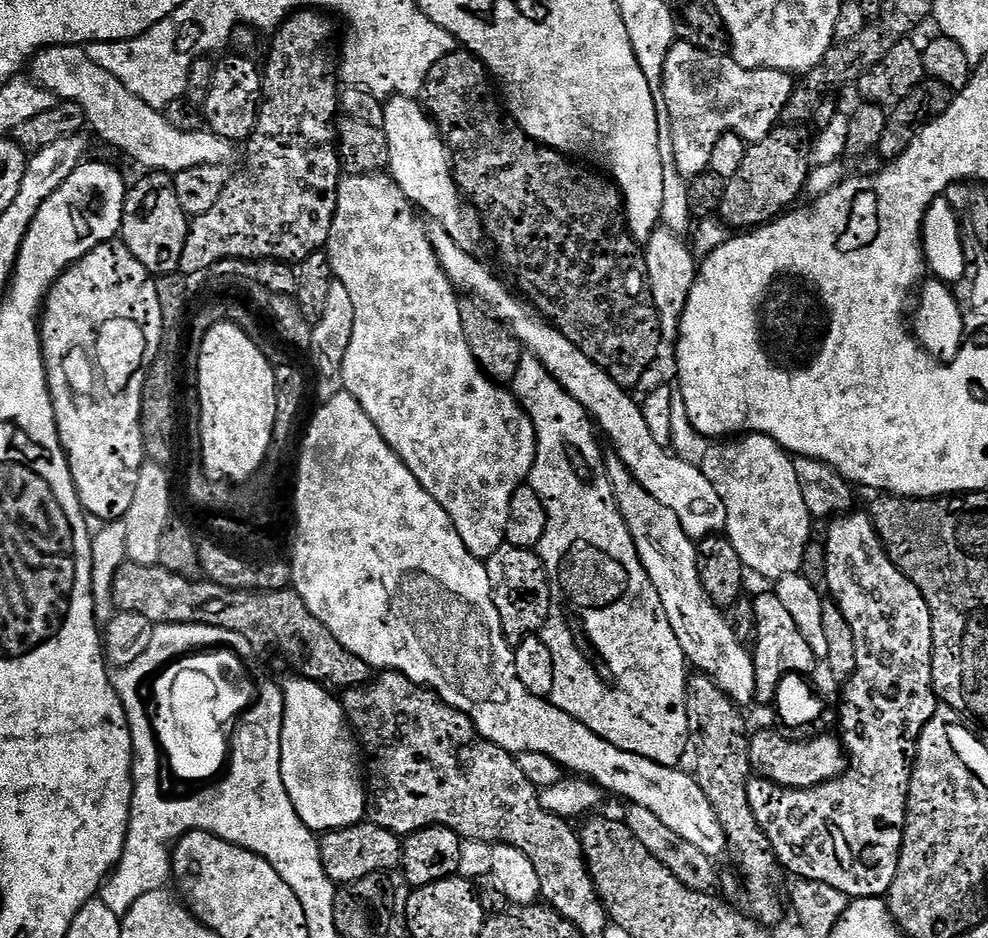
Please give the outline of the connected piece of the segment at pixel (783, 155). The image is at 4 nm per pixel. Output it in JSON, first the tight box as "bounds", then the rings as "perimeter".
{"bounds":[718,127,810,230],"perimeter":[[[777,127],[767,138],[758,141],[754,146],[756,160],[746,158],[742,166],[738,166],[738,174],[725,183],[718,216],[736,228],[732,230],[755,230],[761,224],[772,223],[776,217],[789,211],[803,194],[810,169],[810,152],[805,147],[810,136],[796,128],[784,127]]]}

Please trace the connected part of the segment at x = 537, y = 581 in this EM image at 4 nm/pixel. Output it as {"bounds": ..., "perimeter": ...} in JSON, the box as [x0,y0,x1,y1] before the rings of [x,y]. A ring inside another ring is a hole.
{"bounds":[486,542,552,646],"perimeter":[[[505,542],[486,562],[494,606],[502,618],[502,630],[509,644],[515,646],[526,637],[539,633],[548,621],[552,606],[552,591],[548,585],[548,572],[539,555],[530,548],[516,548]]]}

